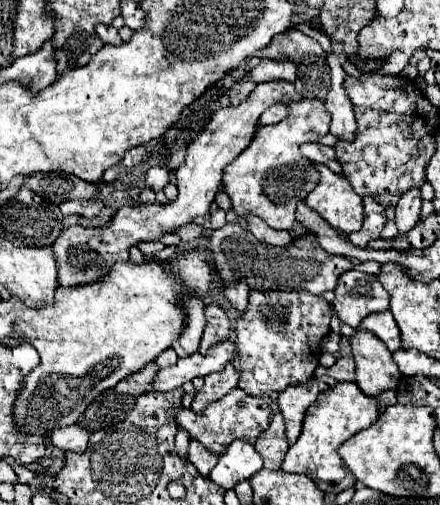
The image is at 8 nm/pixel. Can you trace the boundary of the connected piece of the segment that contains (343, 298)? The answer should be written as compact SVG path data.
M350 270L344 272L342 278L338 280L338 286L334 290L336 298L332 302L338 318L346 324L350 324L352 328L356 328L368 314L374 312L386 312L390 308L390 294L384 290L384 286L378 282L376 274L366 274L366 272L358 272L358 270Z

